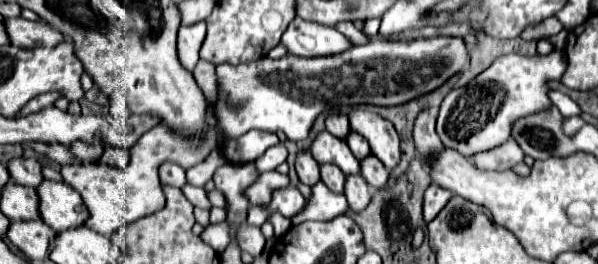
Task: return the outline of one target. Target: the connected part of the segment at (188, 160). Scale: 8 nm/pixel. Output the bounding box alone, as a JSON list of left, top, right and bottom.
[60,126,217,240]

